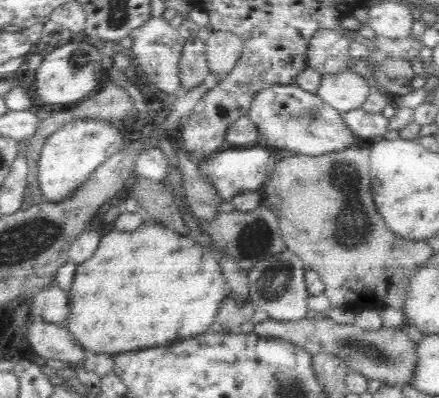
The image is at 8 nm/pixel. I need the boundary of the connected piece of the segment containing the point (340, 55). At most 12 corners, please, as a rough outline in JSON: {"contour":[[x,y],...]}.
{"contour":[[316,30],[308,66],[322,76],[342,73],[354,59],[348,35]]}

